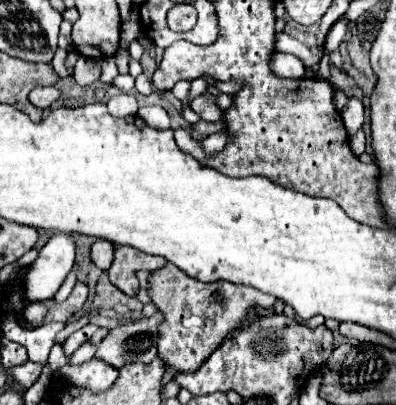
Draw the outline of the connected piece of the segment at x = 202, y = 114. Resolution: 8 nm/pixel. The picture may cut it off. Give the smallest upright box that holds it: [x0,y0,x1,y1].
[190,95,222,121]

